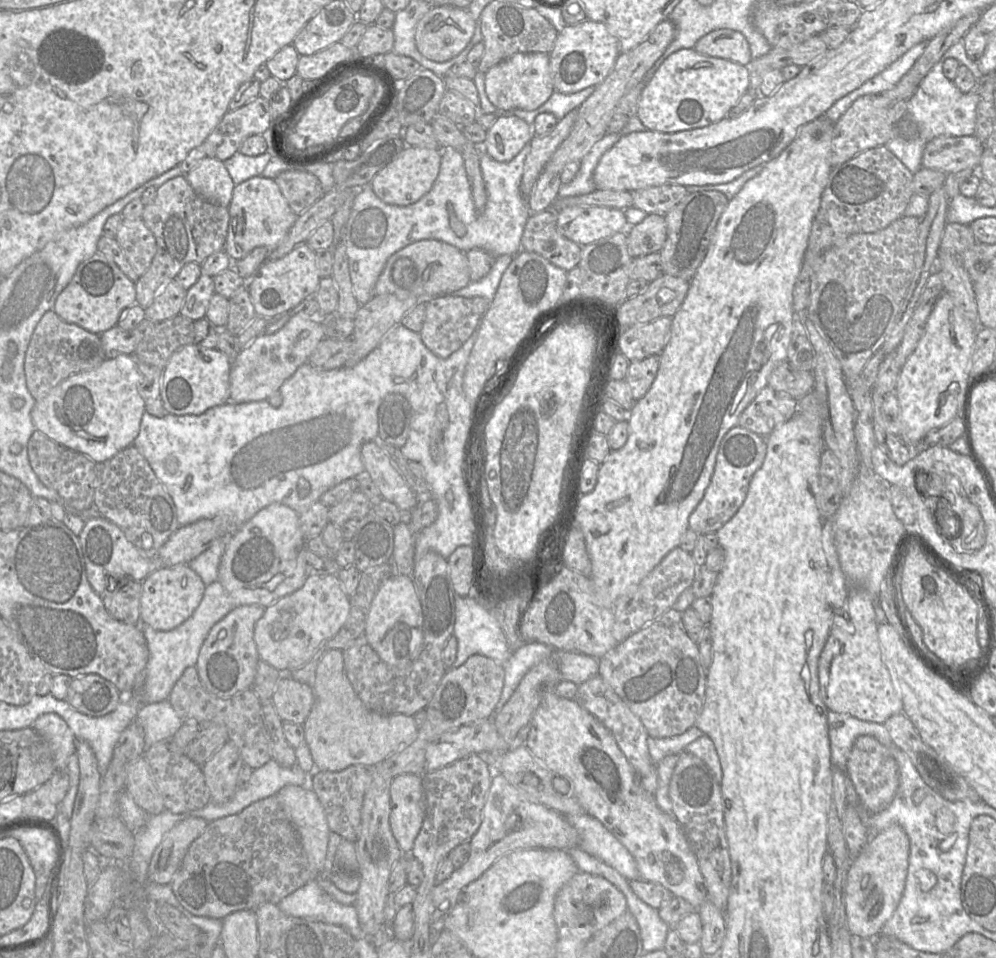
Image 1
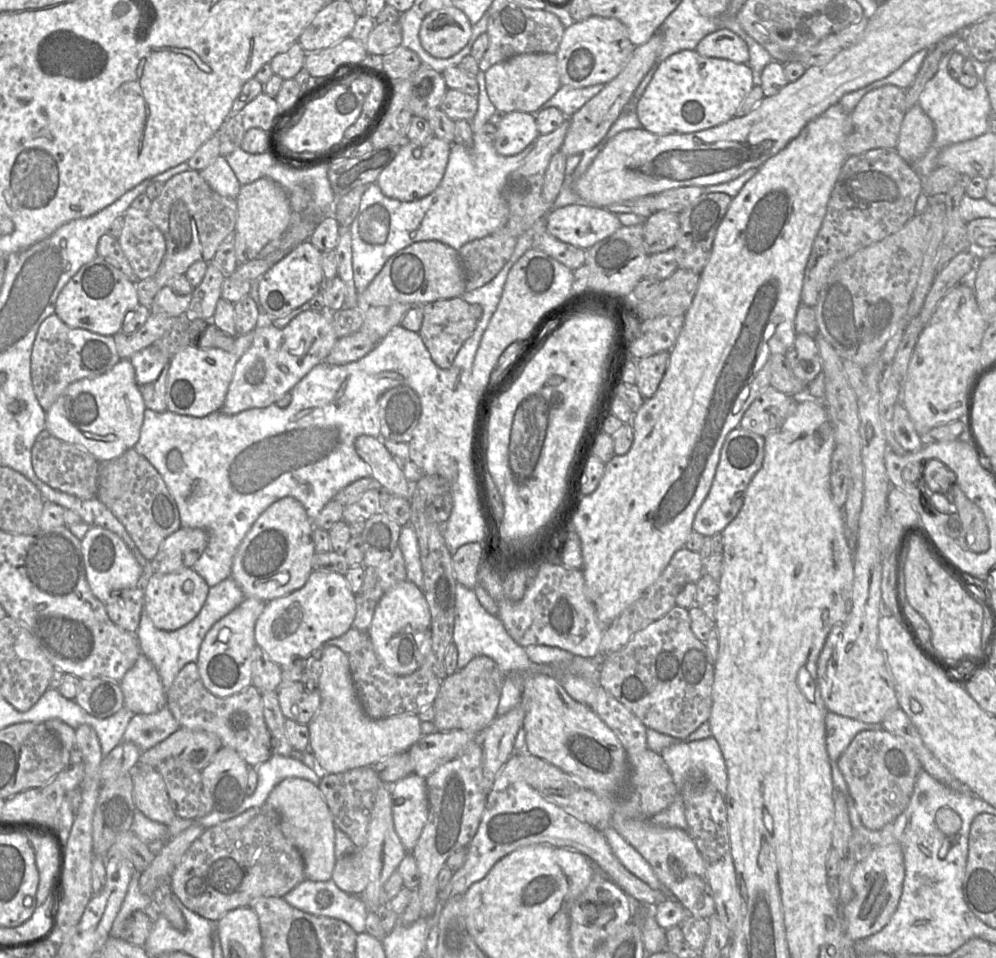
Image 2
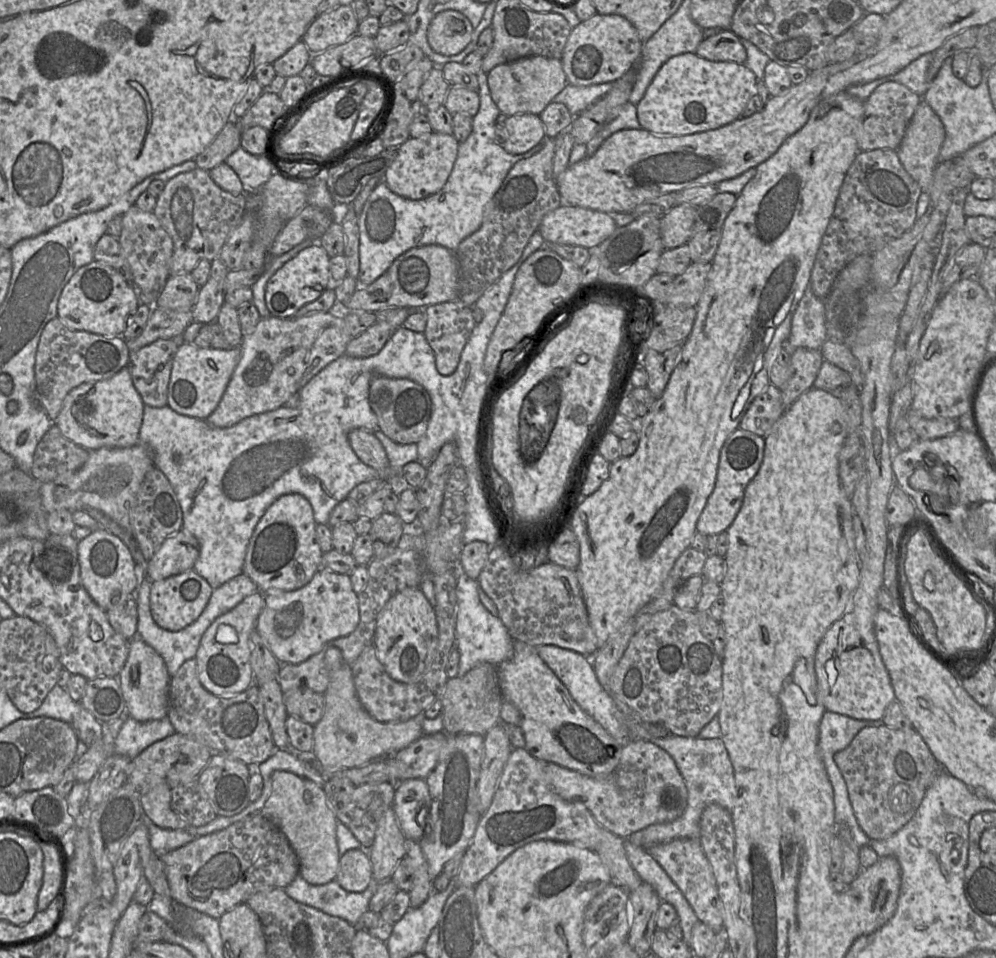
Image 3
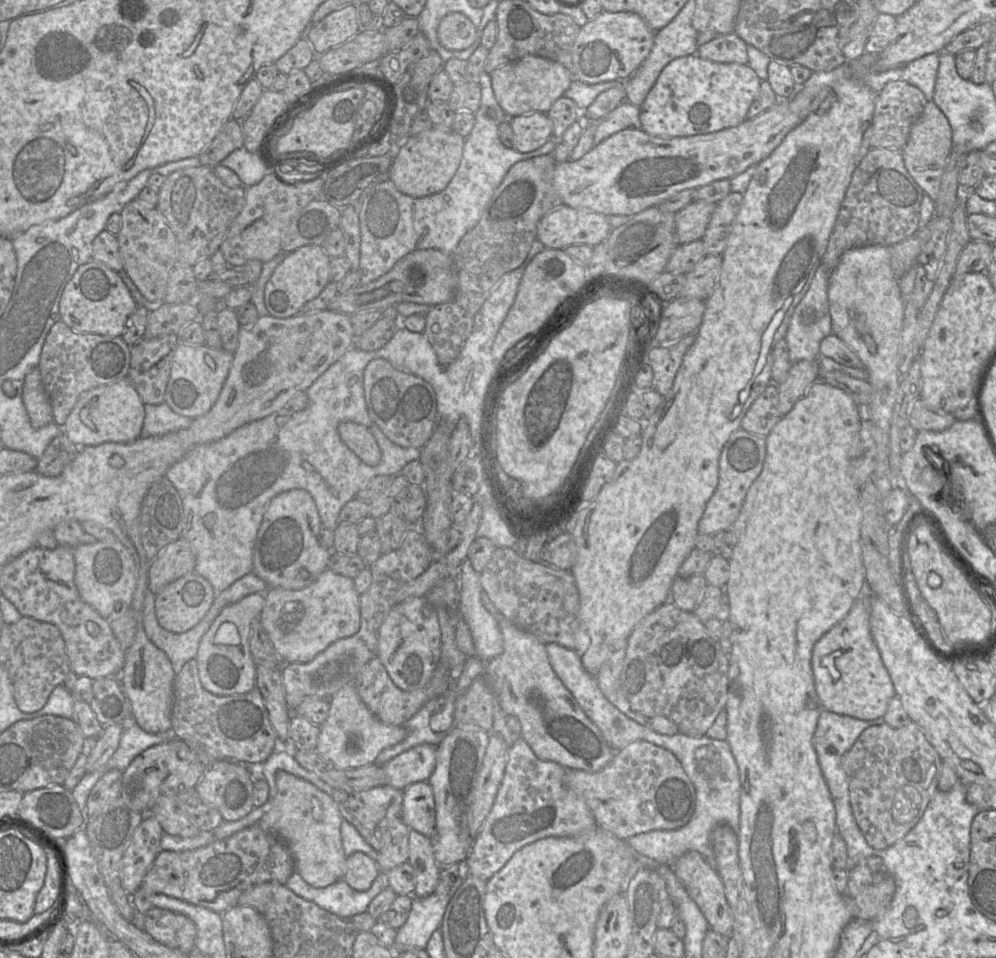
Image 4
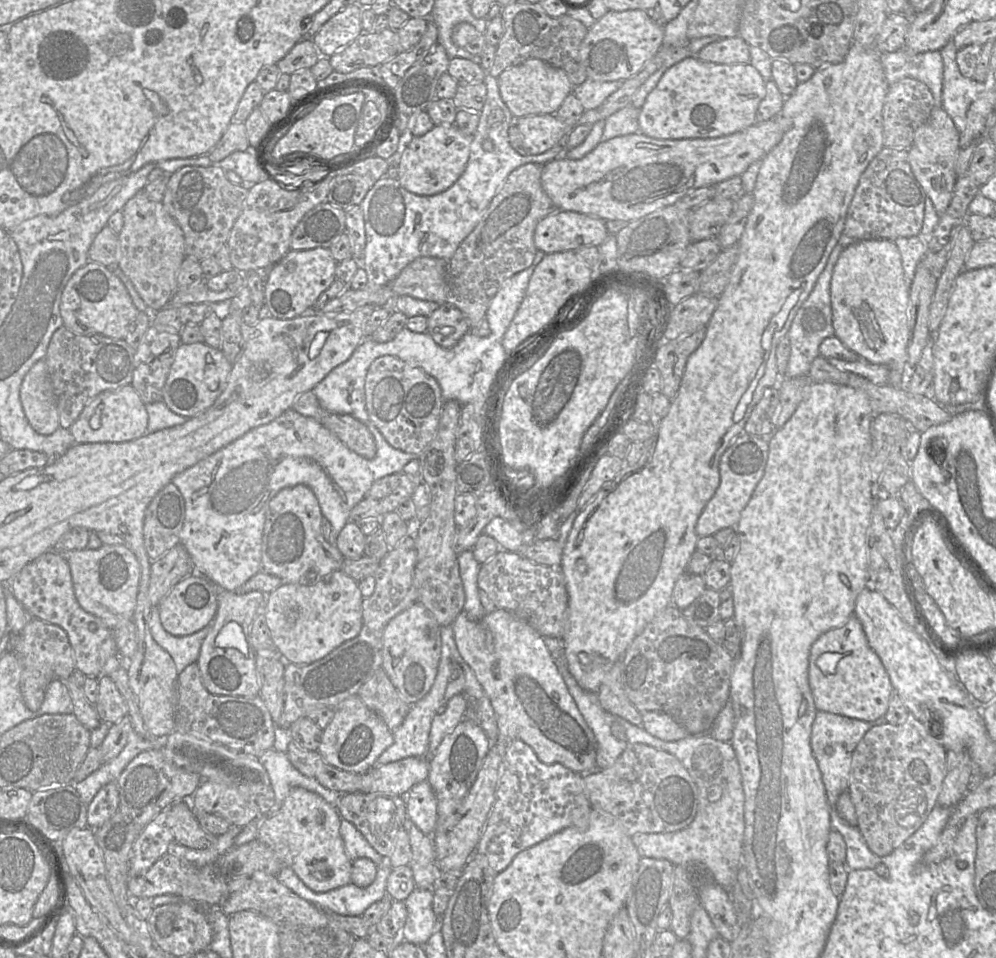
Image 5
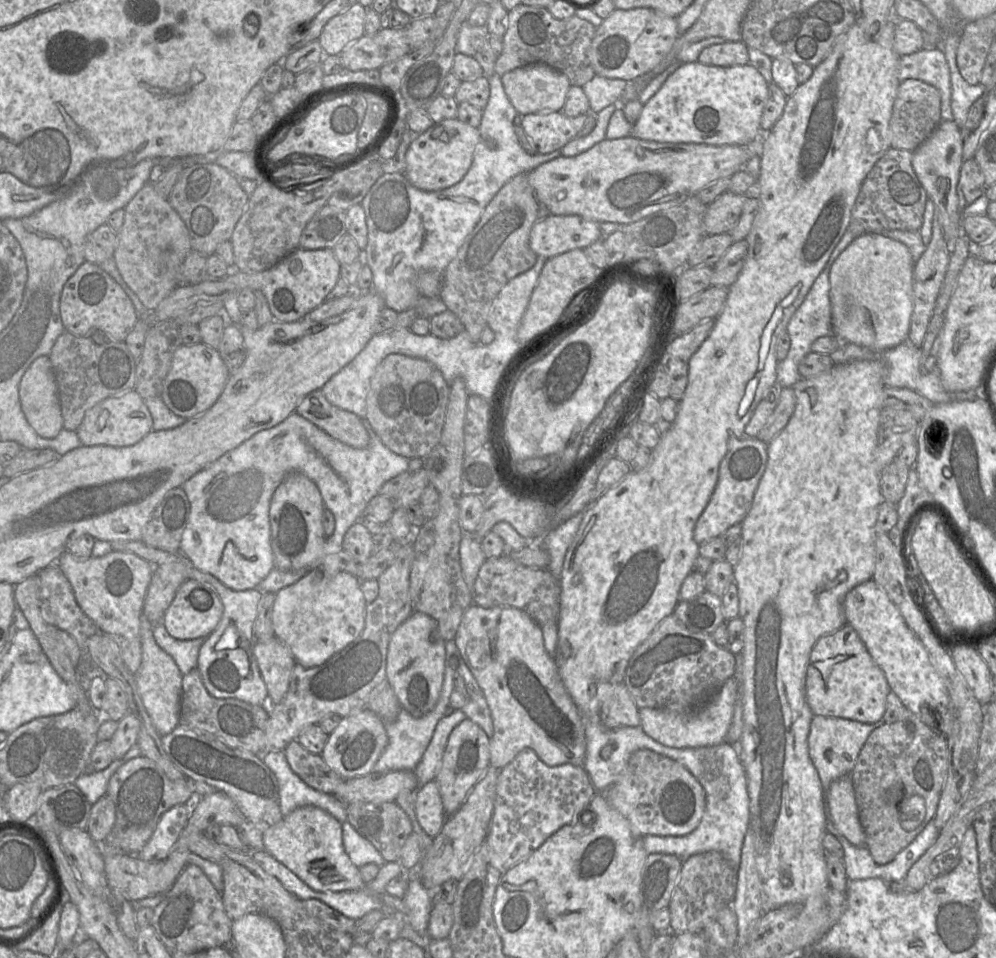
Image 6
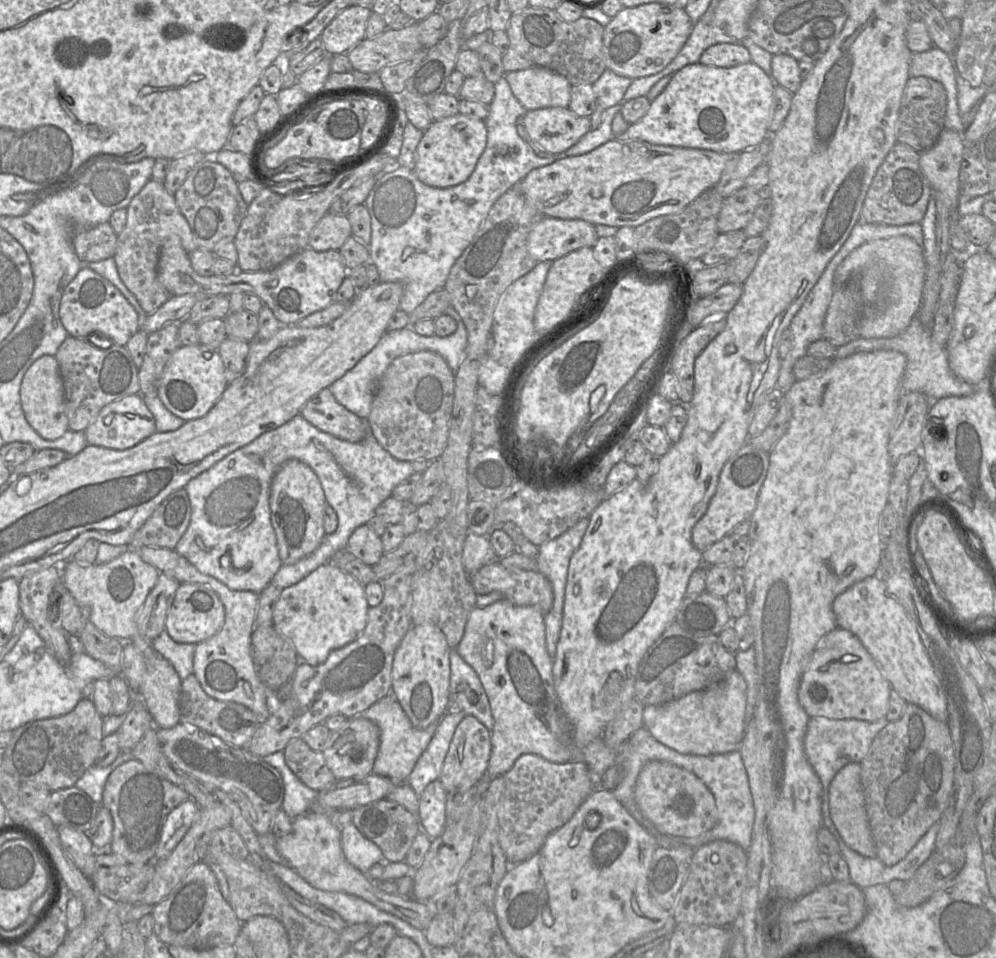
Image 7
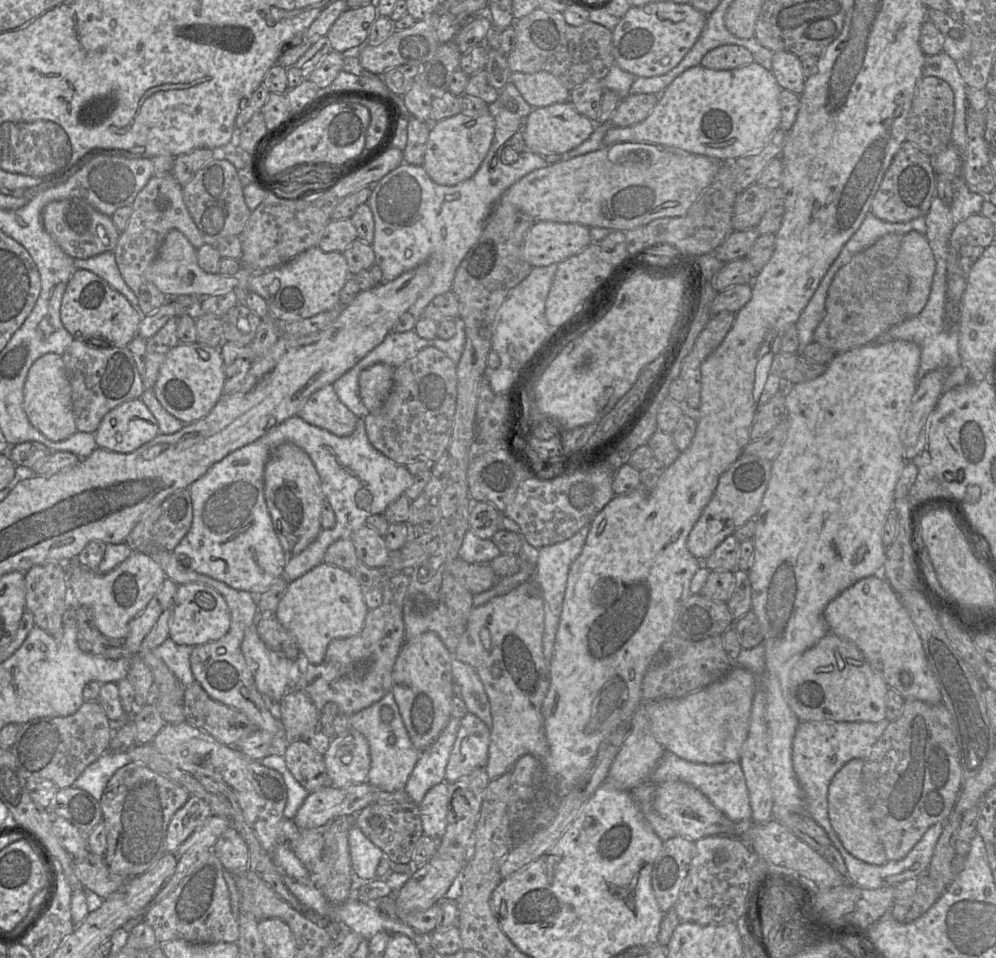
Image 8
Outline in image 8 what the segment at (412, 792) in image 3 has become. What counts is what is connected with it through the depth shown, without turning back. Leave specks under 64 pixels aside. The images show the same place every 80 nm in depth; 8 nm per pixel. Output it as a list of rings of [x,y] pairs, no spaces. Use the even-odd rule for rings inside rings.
[[[441,782],[425,794],[418,804],[423,833],[433,839],[440,839],[447,827],[448,783]]]

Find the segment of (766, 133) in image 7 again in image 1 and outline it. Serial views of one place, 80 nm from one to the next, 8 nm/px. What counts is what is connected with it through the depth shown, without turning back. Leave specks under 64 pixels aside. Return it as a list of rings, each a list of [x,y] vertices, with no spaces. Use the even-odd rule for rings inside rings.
[[[695,49],[672,53],[642,90],[636,117],[649,131],[676,133],[703,128],[725,118],[749,89],[746,66],[700,54]]]

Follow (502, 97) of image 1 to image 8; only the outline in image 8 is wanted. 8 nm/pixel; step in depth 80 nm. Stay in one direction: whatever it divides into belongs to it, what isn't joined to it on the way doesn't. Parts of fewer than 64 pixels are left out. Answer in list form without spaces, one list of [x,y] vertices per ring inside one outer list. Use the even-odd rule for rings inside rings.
[[[541,71],[532,74],[512,72],[510,82],[516,86],[532,108],[564,103],[570,99],[570,91],[557,77],[548,72]]]

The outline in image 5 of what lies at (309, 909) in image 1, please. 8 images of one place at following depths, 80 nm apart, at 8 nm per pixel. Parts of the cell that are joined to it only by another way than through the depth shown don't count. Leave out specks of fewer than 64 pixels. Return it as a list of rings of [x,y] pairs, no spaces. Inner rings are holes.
[[[380,864],[377,869],[377,874],[374,881],[367,887],[358,887],[353,883],[338,887],[327,892],[314,892],[309,889],[296,875],[296,873],[288,866],[283,866],[276,878],[279,882],[292,890],[299,897],[309,901],[324,912],[333,912],[345,916],[362,916],[364,911],[374,902],[381,900],[386,894],[387,879],[392,871],[392,867],[385,864]]]

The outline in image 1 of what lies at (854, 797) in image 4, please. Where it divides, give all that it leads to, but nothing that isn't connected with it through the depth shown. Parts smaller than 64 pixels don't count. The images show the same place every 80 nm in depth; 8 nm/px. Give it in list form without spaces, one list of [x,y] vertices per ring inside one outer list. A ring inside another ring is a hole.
[[[871,735],[858,736],[846,763],[846,775],[852,782],[860,802],[872,812],[884,810],[894,799],[899,785],[899,767],[890,749]]]

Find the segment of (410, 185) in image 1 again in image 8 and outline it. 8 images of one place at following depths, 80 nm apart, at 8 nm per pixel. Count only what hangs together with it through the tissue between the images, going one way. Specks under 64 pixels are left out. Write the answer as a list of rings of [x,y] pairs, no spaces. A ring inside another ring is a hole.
[[[490,112],[484,115],[458,113],[432,123],[422,165],[430,179],[439,185],[452,186],[471,178],[489,151],[494,127]]]

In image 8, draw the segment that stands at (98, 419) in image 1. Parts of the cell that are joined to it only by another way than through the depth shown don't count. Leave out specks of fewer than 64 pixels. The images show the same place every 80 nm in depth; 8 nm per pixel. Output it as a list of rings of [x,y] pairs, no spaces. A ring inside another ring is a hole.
[[[141,398],[109,411],[94,433],[98,447],[119,453],[131,453],[158,434],[158,422]]]

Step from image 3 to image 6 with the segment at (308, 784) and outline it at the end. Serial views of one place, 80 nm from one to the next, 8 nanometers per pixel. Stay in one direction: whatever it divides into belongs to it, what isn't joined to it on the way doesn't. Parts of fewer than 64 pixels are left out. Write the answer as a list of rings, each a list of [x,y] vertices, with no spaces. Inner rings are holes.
[[[303,806],[283,816],[282,820],[269,826],[263,833],[265,851],[284,864],[310,888],[318,892],[358,890],[365,886],[359,868],[346,854],[342,842],[341,823],[327,811],[316,806]]]

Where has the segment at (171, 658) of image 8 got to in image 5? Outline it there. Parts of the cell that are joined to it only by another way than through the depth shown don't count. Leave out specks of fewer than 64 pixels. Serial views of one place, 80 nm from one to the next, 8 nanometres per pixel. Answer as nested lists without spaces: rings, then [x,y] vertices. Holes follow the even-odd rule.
[[[152,606],[149,618],[150,633],[155,642],[173,659],[178,674],[189,664],[197,663],[203,640],[210,631],[210,625],[186,636],[173,636],[163,628],[158,606]]]

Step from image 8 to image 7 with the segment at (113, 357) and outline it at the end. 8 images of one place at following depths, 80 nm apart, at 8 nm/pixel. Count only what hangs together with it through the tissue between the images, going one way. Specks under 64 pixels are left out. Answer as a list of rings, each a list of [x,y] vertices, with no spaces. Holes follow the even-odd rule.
[[[68,336],[55,354],[63,380],[69,430],[84,432],[104,406],[140,392],[139,368],[126,346],[116,345],[110,340],[100,340],[99,345],[96,348],[87,339]]]

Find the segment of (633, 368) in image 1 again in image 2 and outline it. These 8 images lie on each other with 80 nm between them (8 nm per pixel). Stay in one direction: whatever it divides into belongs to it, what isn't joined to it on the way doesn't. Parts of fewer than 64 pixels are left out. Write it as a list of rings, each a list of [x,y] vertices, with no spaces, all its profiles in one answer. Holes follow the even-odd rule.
[[[669,351],[643,357],[636,361],[636,383],[644,399],[651,398],[657,391],[665,374],[670,358]]]

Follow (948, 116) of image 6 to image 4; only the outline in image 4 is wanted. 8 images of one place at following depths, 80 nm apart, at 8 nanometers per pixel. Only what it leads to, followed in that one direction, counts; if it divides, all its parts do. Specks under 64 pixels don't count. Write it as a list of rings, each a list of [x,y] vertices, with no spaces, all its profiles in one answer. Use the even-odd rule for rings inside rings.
[[[929,53],[910,63],[885,71],[878,72],[881,77],[887,78],[884,85],[890,81],[906,81],[918,87],[927,101],[934,101],[934,89],[940,63],[939,53]]]

